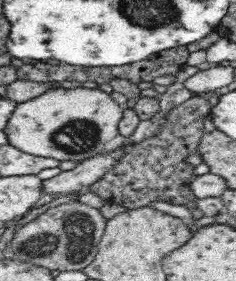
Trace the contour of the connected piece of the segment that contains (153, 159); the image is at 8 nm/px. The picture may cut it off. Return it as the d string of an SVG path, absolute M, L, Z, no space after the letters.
M198 95L182 102L171 112L157 136L143 140L127 150L126 154L95 184L89 185L90 192L101 196L105 201L136 209L148 206L150 202L161 201L185 206L190 212L196 210L197 197L191 190L191 184L197 175L195 165L186 162L191 152L196 153L205 134L204 120L212 111L209 96Z

